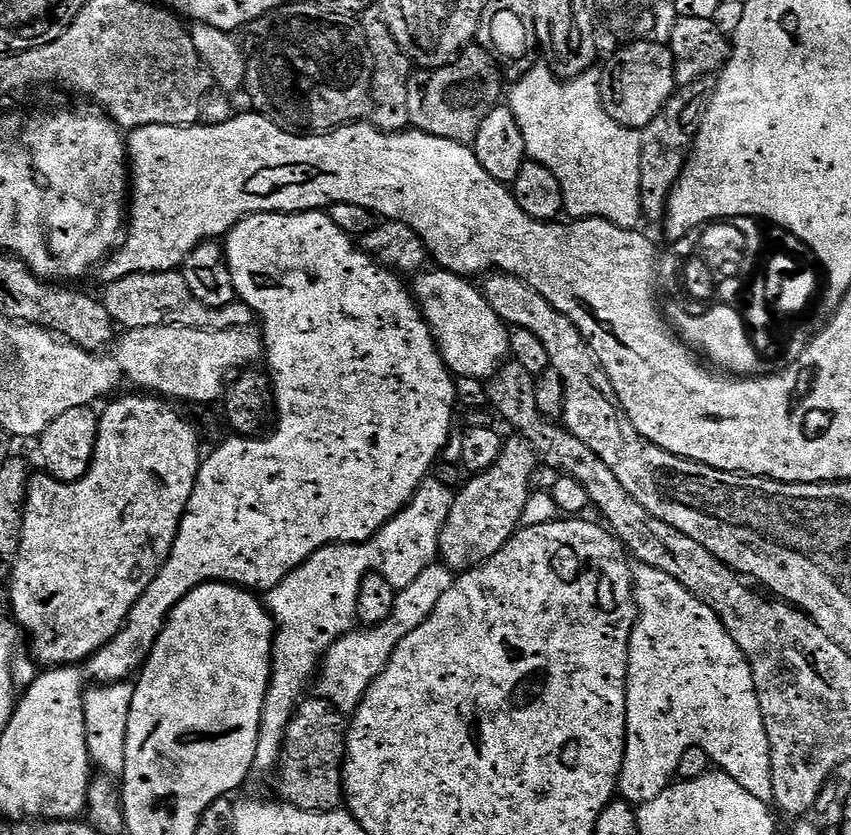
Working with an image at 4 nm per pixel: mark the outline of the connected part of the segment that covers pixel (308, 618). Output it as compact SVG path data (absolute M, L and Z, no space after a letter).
M435 478L424 480L404 509L367 542L328 544L267 593L266 608L272 613L275 628L272 677L264 699L258 734L257 769L277 767L284 727L296 711L298 701L305 695L304 683L313 677L318 663L332 643L351 631L357 623L356 603L362 578L368 572L377 572L398 590L410 586L410 582L414 582L414 578L418 578L418 574L422 574L422 570L437 559L442 526L450 512L453 495L453 489L448 489L442 481Z

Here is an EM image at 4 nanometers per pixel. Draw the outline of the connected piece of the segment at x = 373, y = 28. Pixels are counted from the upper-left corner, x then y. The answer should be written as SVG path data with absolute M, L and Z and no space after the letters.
M370 6L359 13L362 34L366 34L366 46L372 59L372 85L370 86L370 122L379 132L403 132L410 125L409 91L414 65L386 26L386 18L378 6Z

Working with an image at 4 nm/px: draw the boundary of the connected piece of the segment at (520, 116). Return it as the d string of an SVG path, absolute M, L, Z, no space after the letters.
M536 62L511 87L512 93L506 96L507 107L512 109L518 130L522 130L528 156L546 166L546 170L558 178L564 195L564 212L572 218L599 218L623 228L639 229L642 224L638 190L640 134L637 129L614 122L614 118L606 114L600 101L597 73L590 71L572 79L561 79L552 73L547 63Z

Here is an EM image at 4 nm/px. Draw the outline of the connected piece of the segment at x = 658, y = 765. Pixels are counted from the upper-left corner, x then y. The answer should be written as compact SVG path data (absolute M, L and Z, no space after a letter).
M639 562L632 564L632 593L636 599L636 625L628 647L628 689L626 690L626 730L628 733L626 734L624 761L620 771L619 795L632 806L641 806L650 802L651 799L657 798L677 779L676 771L682 754L686 754L686 750L691 748L701 748L706 750L709 761L719 771L729 775L738 782L739 786L748 790L750 794L754 794L756 798L760 798L762 802L771 805L774 790L770 782L770 746L766 738L766 726L762 722L762 710L758 706L758 694L754 686L752 671L738 642L734 642L734 638L730 638L726 626L722 626L718 614L714 614L714 610L710 610L710 606L706 606L698 598L694 598L694 594L690 594L690 590L686 590L677 580L670 578L670 574L666 574L662 570L654 570L654 566L646 566Z

